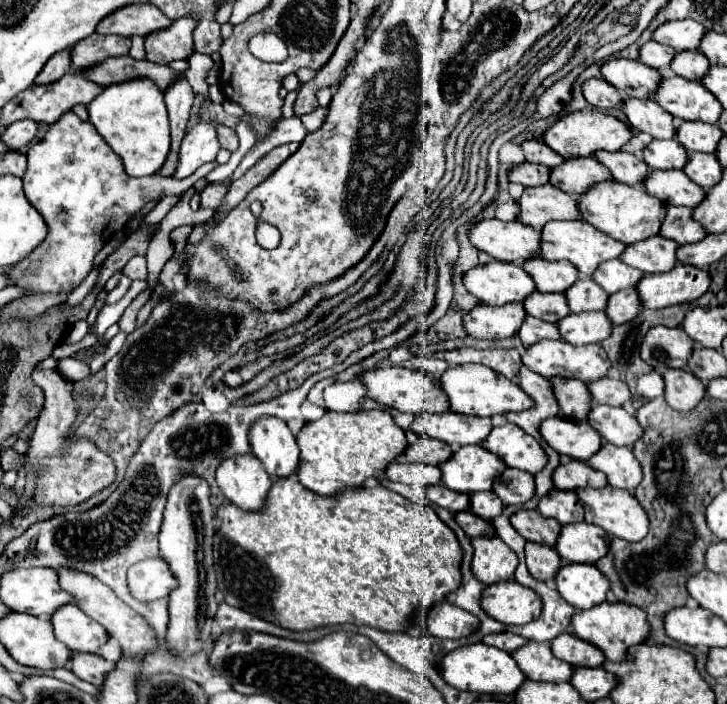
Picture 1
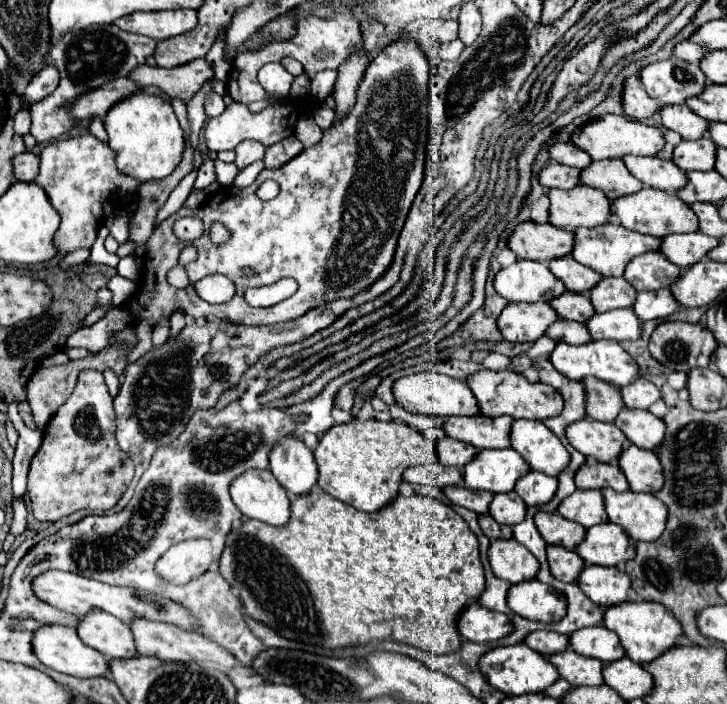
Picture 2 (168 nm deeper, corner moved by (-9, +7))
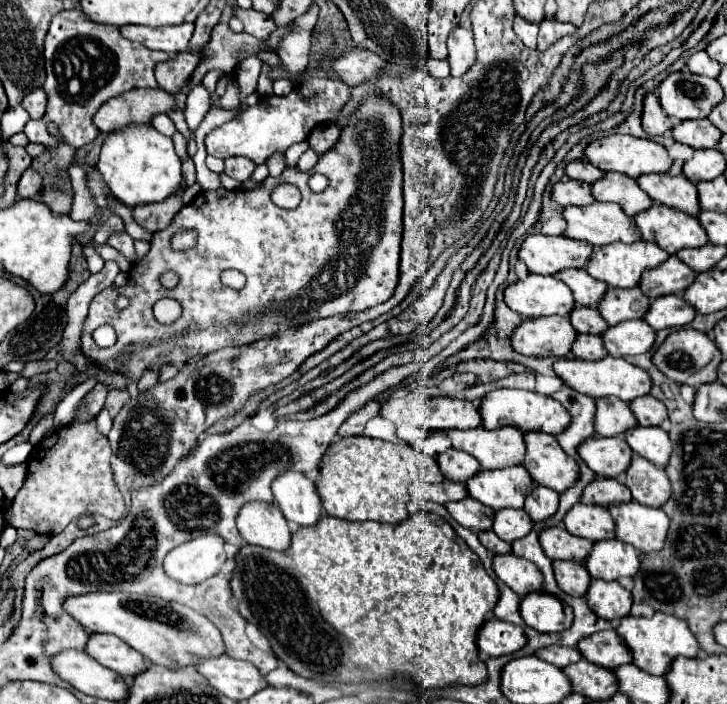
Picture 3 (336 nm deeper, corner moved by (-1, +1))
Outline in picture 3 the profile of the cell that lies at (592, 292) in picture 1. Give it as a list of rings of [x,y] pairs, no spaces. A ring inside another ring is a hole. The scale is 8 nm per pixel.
[[[608,289],[598,305],[600,315],[608,325],[618,325],[628,319],[642,319],[650,307],[650,299],[636,289]]]

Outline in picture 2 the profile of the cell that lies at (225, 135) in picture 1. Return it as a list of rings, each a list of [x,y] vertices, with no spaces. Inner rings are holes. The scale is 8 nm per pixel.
[[[242,141],[234,151],[236,151],[234,163],[238,165],[238,169],[244,169],[246,165],[260,161],[264,157],[264,145],[260,145],[256,141]]]

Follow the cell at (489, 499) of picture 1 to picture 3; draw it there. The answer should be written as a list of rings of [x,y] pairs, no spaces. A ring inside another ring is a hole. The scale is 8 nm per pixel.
[[[504,509],[504,511],[496,511],[492,529],[500,539],[512,543],[512,541],[528,535],[528,531],[532,531],[532,525],[534,525],[534,521],[528,517],[526,511]]]

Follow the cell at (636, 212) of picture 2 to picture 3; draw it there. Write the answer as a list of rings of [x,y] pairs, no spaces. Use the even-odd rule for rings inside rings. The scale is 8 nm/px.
[[[654,203],[648,211],[638,213],[634,223],[646,241],[658,243],[670,255],[680,249],[696,249],[708,243],[708,235],[696,217],[662,203]]]

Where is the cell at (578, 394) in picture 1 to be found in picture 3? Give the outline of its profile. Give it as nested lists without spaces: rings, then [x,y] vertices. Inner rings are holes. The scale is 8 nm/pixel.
[[[604,397],[596,401],[596,433],[602,437],[616,437],[624,431],[638,425],[636,417],[632,415],[632,409],[628,403],[616,399],[616,397]]]

